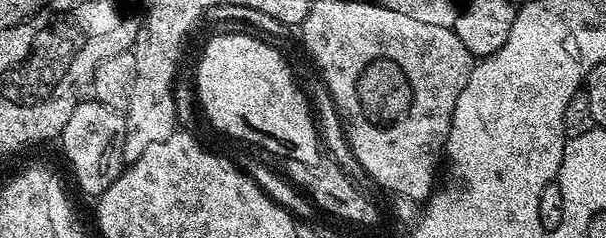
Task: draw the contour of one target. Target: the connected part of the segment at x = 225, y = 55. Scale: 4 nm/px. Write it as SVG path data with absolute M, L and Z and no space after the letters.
M217 33L214 39L205 43L201 51L201 60L197 63L197 83L195 95L200 110L225 135L233 139L242 139L245 143L254 143L265 151L281 159L294 159L306 165L314 163L323 149L319 138L317 120L313 114L310 100L301 92L301 85L294 76L294 68L285 64L278 48L264 43L255 37L243 37L232 33Z

